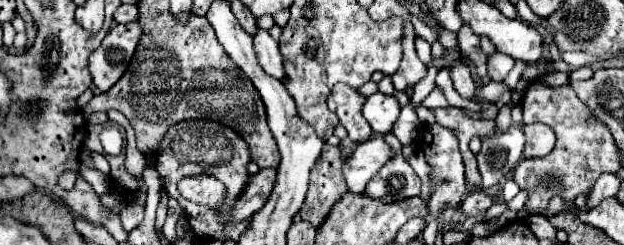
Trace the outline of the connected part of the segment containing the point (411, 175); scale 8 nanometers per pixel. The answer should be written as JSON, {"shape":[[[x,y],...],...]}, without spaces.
{"shape":[[[393,133],[385,135],[385,139],[387,143],[391,143],[391,147],[395,147],[395,159],[389,159],[375,173],[375,177],[365,187],[365,195],[383,203],[395,203],[409,197],[417,197],[421,193],[421,181],[411,169],[411,165],[403,159],[399,139]]]}

